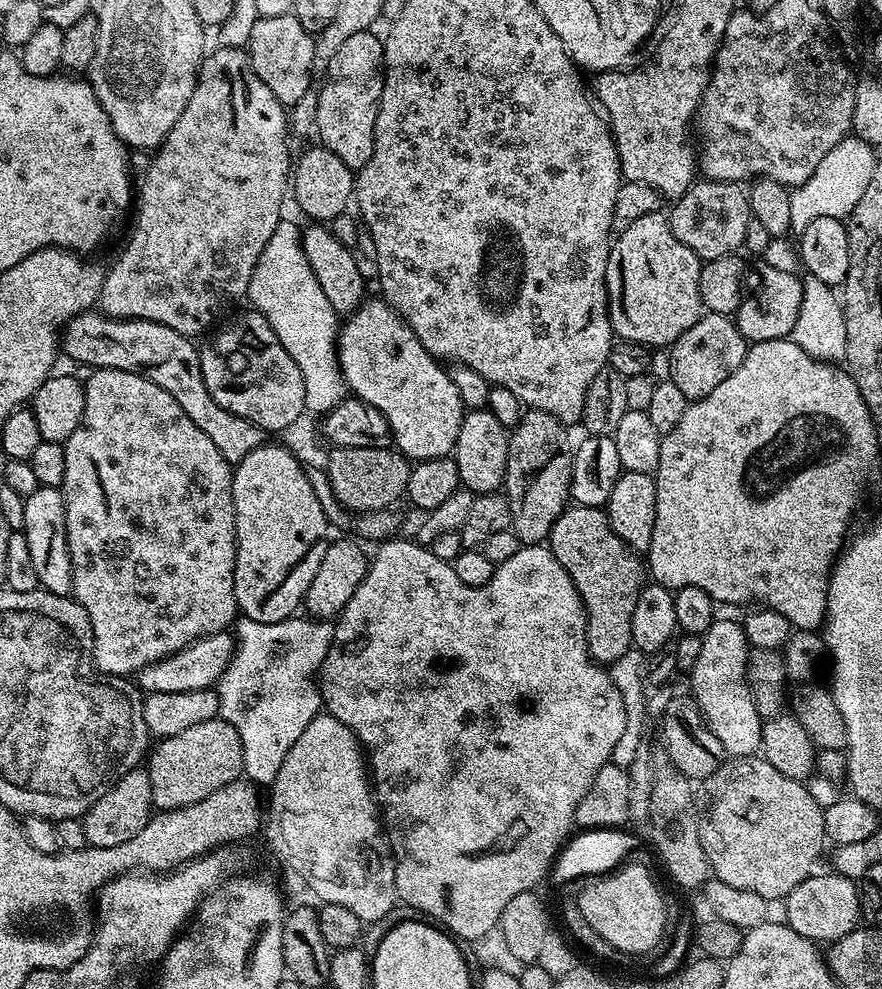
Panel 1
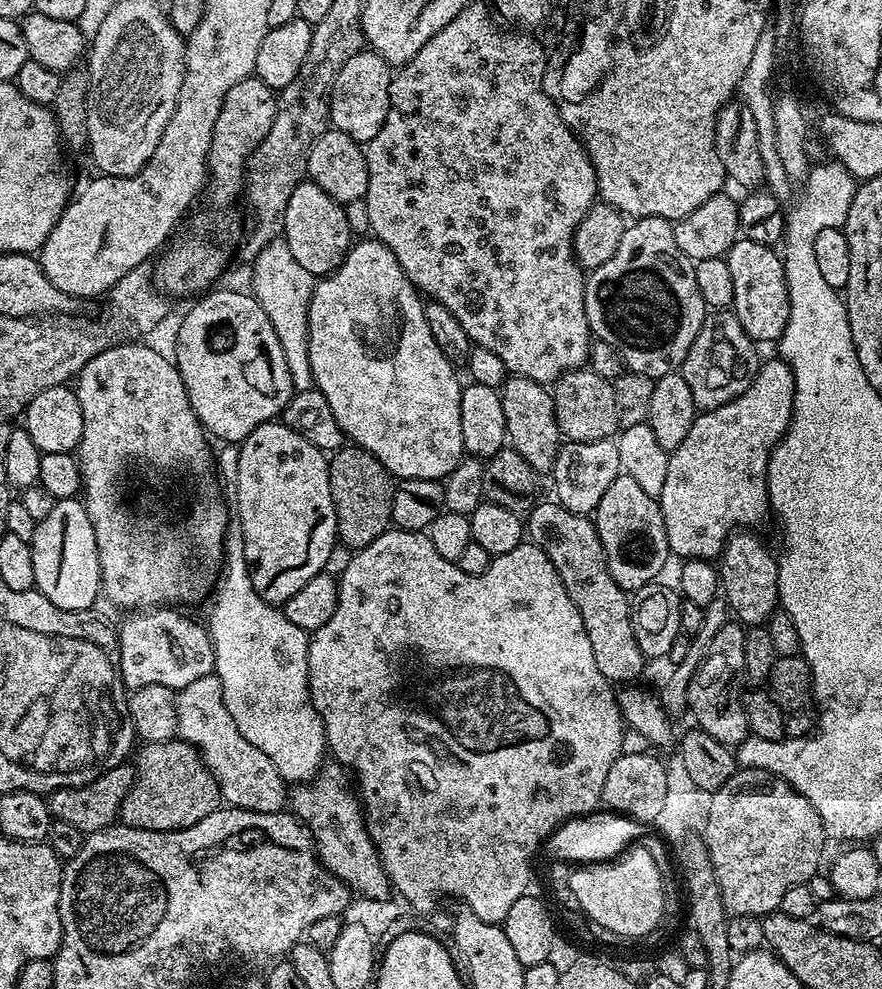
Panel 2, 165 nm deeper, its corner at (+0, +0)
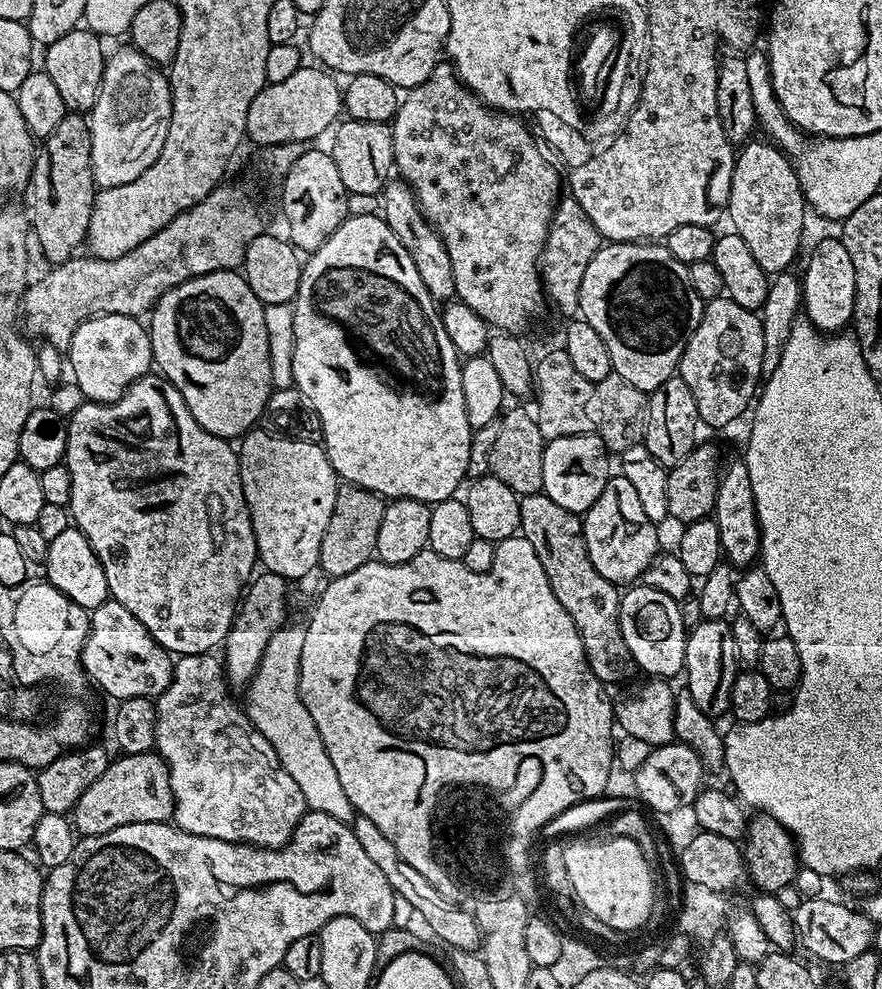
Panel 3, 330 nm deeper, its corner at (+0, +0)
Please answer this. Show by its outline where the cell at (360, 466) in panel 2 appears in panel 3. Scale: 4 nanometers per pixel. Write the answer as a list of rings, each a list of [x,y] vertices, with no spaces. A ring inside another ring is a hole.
[[[341,483],[334,498],[334,514],[330,514],[330,526],[322,534],[319,571],[331,578],[342,574],[351,574],[366,561],[376,556],[378,530],[382,527],[382,514],[385,501],[375,492],[359,488],[353,484]]]

